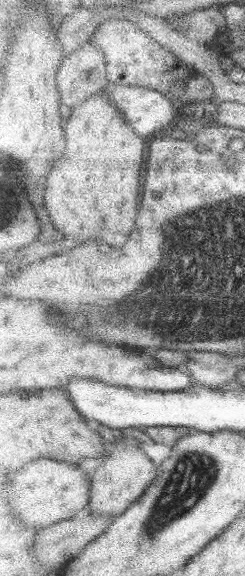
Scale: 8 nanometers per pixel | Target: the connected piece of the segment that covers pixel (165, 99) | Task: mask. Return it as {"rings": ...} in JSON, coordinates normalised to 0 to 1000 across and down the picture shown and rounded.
{"rings":[[[457,144],[429,160],[555,219],[555,229],[588,238],[694,220],[727,205],[727,186],[678,163],[580,149],[502,149]]]}

